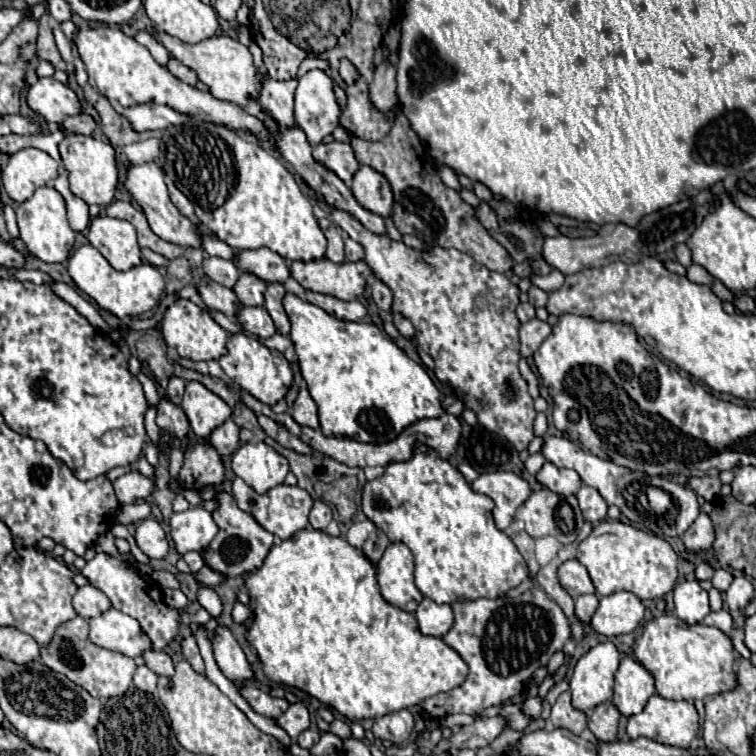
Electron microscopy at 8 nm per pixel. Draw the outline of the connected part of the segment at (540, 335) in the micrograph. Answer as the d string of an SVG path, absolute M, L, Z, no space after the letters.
M538 318L528 320L526 324L522 324L520 326L520 354L524 358L532 356L538 350L538 346L544 342L544 338L550 336L550 332L552 332L550 324L542 322Z

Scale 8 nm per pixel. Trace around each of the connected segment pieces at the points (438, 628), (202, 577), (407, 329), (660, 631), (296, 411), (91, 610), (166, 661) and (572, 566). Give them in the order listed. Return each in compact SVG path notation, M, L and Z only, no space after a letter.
M424 598L416 610L416 620L420 626L420 632L424 636L444 636L452 624L452 608L448 604L436 604L428 598Z
M204 566L200 572L194 574L196 580L202 584L202 586L216 586L216 584L222 584L224 582L224 576L220 572L214 572L212 568Z
M392 312L392 318L394 318L394 326L398 328L398 332L400 332L402 336L406 336L406 338L412 338L412 336L416 334L414 326L410 324L410 320L406 320L402 314L398 314L398 312Z
M662 614L646 622L642 634L634 642L632 656L654 676L656 694L668 700L704 700L736 686L732 672L736 662L730 638L714 626L688 626L674 614Z
M300 390L294 406L292 406L292 418L308 428L320 428L318 424L318 406L314 400L310 400L310 392Z
M86 584L86 586L78 588L78 592L74 594L72 606L82 618L92 618L92 616L98 616L100 612L108 610L110 600L98 588Z
M146 650L142 654L146 666L156 672L158 676L172 676L174 674L174 664L172 658L166 652L156 652L156 650Z
M568 560L558 568L558 582L572 598L586 592L594 592L588 570L578 560Z

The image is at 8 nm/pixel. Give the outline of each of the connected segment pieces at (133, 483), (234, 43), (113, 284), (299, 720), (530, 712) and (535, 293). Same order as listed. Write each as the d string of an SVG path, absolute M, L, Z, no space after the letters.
M132 470L114 482L114 492L120 504L132 504L138 498L146 498L152 492L152 488L154 480L142 476L138 470Z
M156 30L158 42L168 50L172 58L176 58L180 64L192 68L198 74L198 80L204 82L210 88L210 94L218 100L232 102L240 108L246 108L250 104L248 96L256 94L260 90L260 76L258 70L250 58L250 52L244 44L238 40L232 40L230 36L212 36L208 40L202 40L198 44L186 44L162 30Z
M90 244L80 246L76 252L72 252L72 256L68 258L68 274L84 294L88 294L90 298L96 300L96 304L102 310L106 310L118 318L138 316L142 312L148 312L150 308L154 308L160 302L160 298L164 294L164 278L158 272L158 268L154 268L150 264L140 264L132 270L118 272Z
M294 702L294 704L290 704L290 708L288 708L280 718L276 718L274 722L276 722L282 730L286 730L292 740L296 740L298 734L310 726L308 708L306 708L302 702Z
M528 696L528 698L522 702L522 712L524 712L530 720L540 718L540 714L542 714L542 698L540 698L540 696Z
M530 286L530 290L528 290L528 302L534 306L534 308L538 308L538 306L544 306L546 302L548 302L548 294L544 292L544 290L540 290L538 286Z

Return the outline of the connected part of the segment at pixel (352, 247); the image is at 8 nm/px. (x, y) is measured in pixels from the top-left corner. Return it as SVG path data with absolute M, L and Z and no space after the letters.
M346 238L346 260L348 262L358 262L358 260L364 260L364 248L352 240L352 238Z

